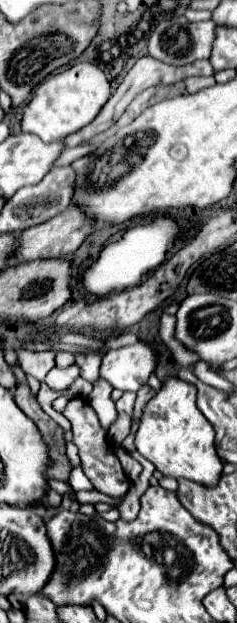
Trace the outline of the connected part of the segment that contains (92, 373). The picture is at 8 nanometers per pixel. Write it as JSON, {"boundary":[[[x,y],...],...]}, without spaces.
{"boundary":[[[75,354],[75,364],[81,370],[81,378],[85,378],[91,384],[99,380],[99,364],[101,364],[99,354]]]}

